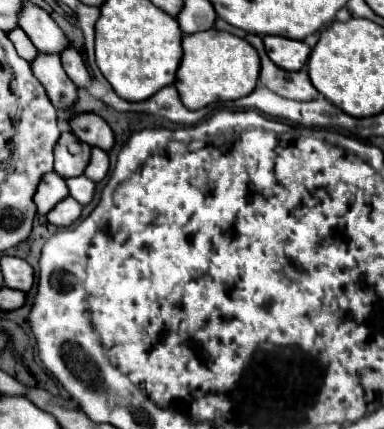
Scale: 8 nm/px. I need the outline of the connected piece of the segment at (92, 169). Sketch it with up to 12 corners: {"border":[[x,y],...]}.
{"border":[[93,148],[85,176],[101,182],[109,172],[105,150]]}

